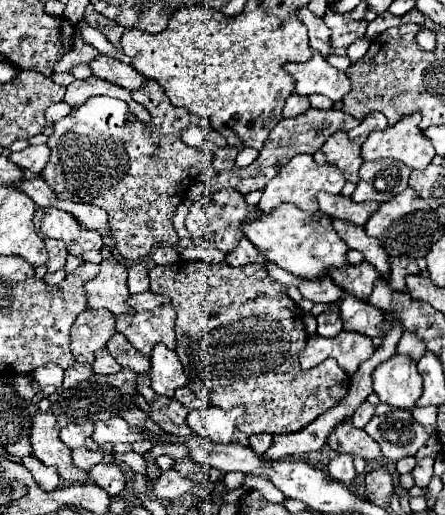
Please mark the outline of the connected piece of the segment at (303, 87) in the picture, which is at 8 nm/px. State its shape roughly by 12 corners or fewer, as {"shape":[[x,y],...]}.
{"shape":[[317,50],[309,62],[287,64],[301,96],[323,94],[337,102],[351,90],[347,72]]}

